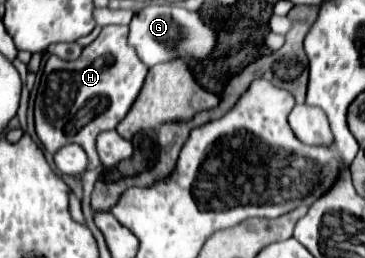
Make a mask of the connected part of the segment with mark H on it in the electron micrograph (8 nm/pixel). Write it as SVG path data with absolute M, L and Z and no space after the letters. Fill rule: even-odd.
M107 25L77 59L65 61L57 55L47 59L35 99L35 129L41 145L49 153L55 153L69 143L77 143L85 149L91 169L101 165L95 151L95 139L101 131L115 129L125 117L137 99L147 73L147 67L127 43L127 31L125 25Z

